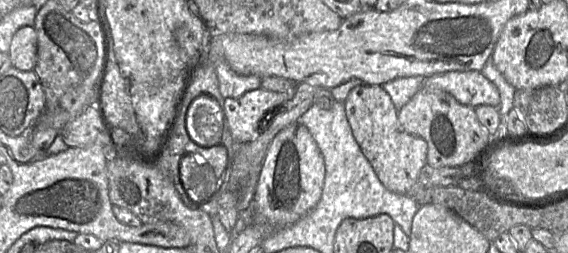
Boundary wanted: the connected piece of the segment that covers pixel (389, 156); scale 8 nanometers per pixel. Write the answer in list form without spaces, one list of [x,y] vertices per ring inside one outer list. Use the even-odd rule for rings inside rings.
[[[381,85],[355,86],[344,101],[344,108],[353,136],[381,183],[393,193],[407,194],[426,164],[426,141],[401,129],[398,111]]]

